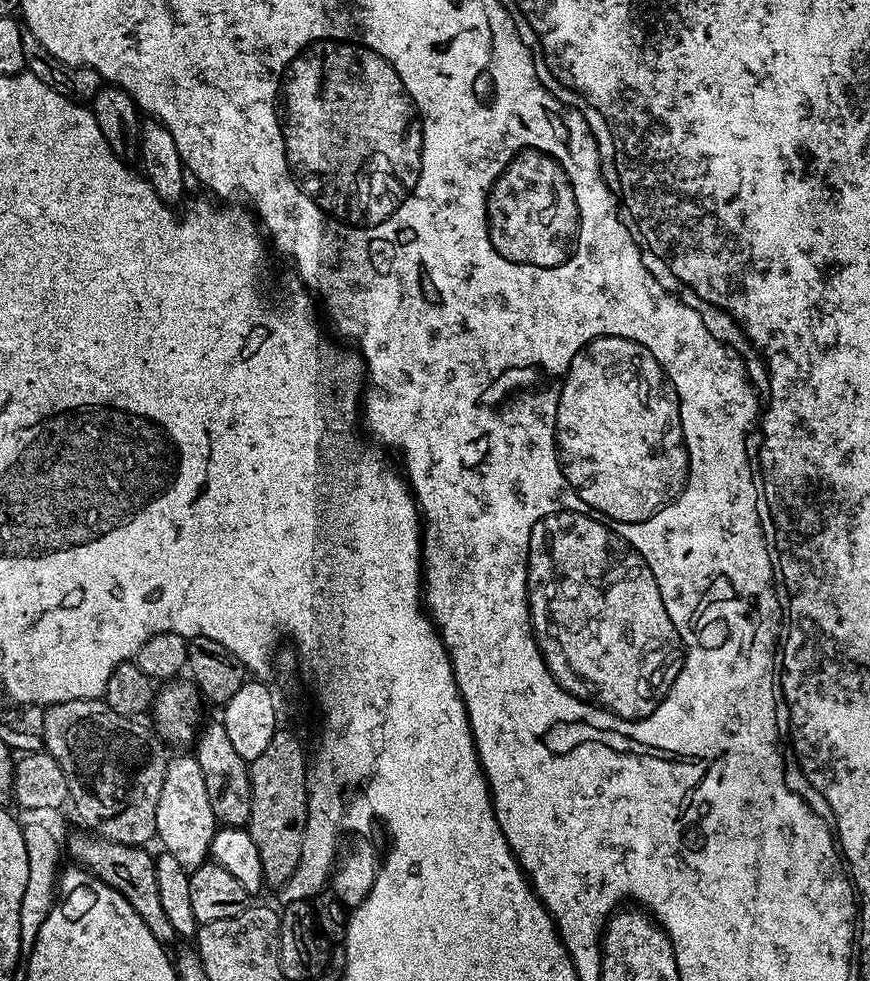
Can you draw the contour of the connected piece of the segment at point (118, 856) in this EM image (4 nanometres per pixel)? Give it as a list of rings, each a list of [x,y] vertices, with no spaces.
[[[88,830],[72,832],[66,840],[66,852],[73,856],[79,867],[92,873],[95,879],[102,881],[106,886],[118,890],[134,906],[138,918],[150,926],[150,934],[158,938],[158,942],[165,946],[171,945],[171,940],[177,939],[174,926],[166,918],[166,909],[162,906],[162,898],[158,894],[158,878],[154,874],[156,869],[156,856],[148,853],[147,847],[134,845],[122,845],[110,839],[104,839],[101,835],[93,834]]]

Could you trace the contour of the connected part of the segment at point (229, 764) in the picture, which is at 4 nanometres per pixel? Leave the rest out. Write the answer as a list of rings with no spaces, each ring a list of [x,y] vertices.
[[[216,718],[204,726],[195,737],[194,755],[198,766],[202,766],[202,778],[206,778],[206,794],[210,794],[210,806],[216,815],[217,825],[243,828],[252,813],[252,773],[249,761],[234,750],[223,719]]]

